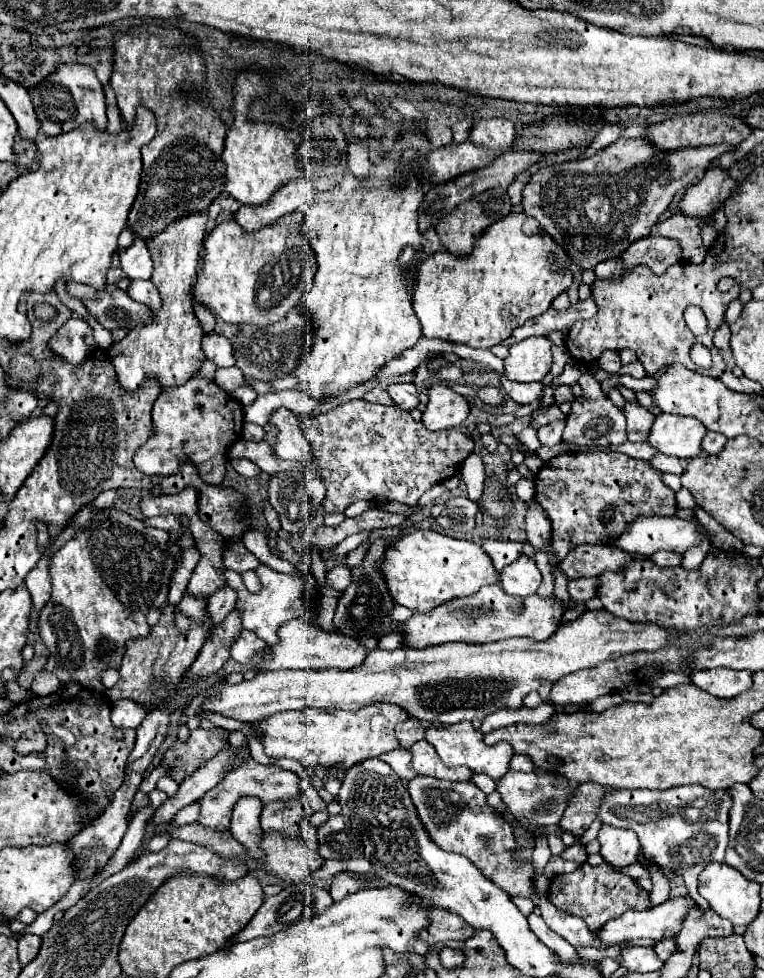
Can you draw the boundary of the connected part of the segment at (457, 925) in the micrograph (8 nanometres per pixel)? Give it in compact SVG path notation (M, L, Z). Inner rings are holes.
M434 909L430 919L430 927L420 933L420 939L428 941L430 945L438 941L468 941L476 933L470 929L470 925L466 925L466 921L462 921L462 917L446 909Z

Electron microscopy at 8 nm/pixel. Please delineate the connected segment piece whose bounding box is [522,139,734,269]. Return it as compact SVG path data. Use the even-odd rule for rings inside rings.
M618 139L588 159L574 159L536 171L522 191L522 207L526 215L536 217L544 225L544 231L568 253L572 263L582 269L594 269L600 261L616 259L634 241L648 237L652 227L658 223L658 217L670 205L672 197L680 189L692 185L694 179L708 169L714 157L732 149L734 147L730 145L712 145L666 153L650 145L646 139Z

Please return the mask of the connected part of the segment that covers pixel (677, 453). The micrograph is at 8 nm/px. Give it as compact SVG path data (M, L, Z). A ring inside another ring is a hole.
M662 413L652 425L648 443L664 455L692 459L702 453L702 437L706 433L706 427L694 417Z

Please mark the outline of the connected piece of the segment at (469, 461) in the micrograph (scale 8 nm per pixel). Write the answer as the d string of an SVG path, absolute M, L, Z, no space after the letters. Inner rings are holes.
M468 455L462 467L462 479L468 489L468 497L472 501L480 501L484 493L484 465L478 455Z

